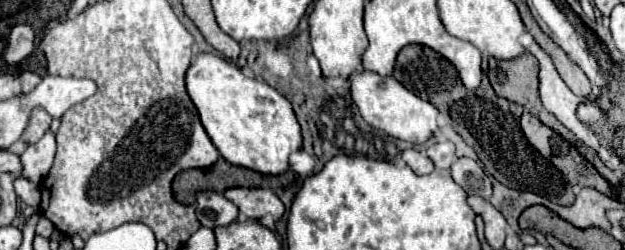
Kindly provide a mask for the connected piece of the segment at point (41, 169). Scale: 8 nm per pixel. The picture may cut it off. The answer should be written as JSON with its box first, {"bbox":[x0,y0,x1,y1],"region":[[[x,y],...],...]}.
{"bbox":[21,131,55,183],"region":[[[47,131],[41,141],[29,145],[21,155],[21,177],[31,183],[41,183],[49,173],[55,157],[55,135]]]}

